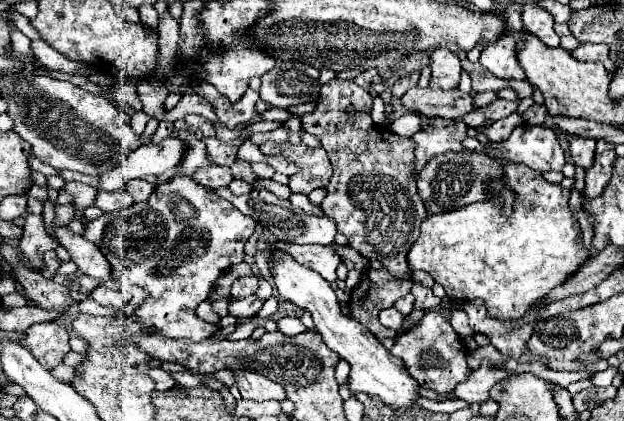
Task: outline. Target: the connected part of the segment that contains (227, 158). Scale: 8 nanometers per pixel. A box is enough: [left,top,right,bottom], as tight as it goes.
[203,137,245,165]

